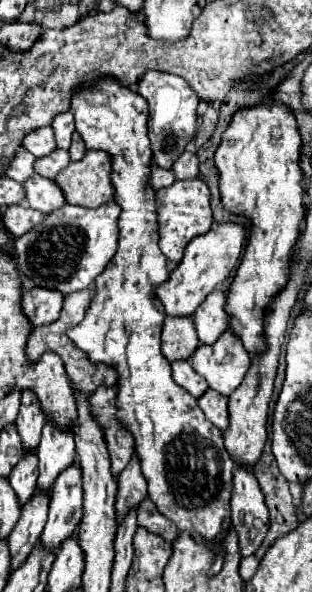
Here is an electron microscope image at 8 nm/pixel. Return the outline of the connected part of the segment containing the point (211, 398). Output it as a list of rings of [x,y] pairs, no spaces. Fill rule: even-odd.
[[[207,389],[205,395],[199,399],[199,407],[203,415],[219,429],[225,431],[229,425],[229,411],[227,411],[227,397],[219,395],[217,391]]]

